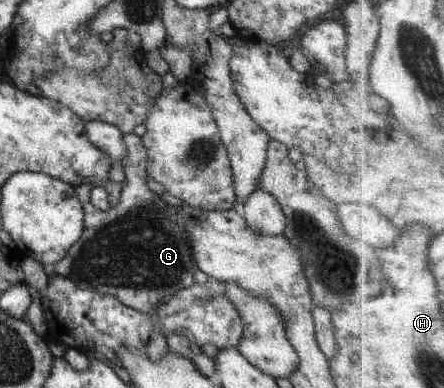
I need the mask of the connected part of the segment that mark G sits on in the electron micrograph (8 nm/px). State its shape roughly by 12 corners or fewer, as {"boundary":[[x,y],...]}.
{"boundary":[[123,133],[126,184],[47,274],[148,317],[194,284],[190,235]]}

